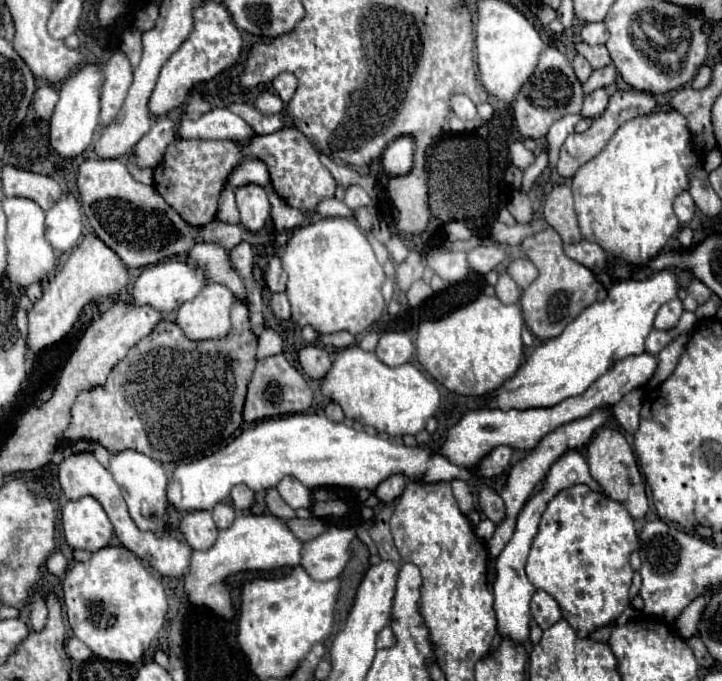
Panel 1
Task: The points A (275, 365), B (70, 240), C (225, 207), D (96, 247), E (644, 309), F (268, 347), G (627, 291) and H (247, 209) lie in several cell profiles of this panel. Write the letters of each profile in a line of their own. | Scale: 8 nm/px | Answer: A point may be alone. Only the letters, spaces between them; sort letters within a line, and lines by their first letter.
A
B
C
D
E G
F
H

